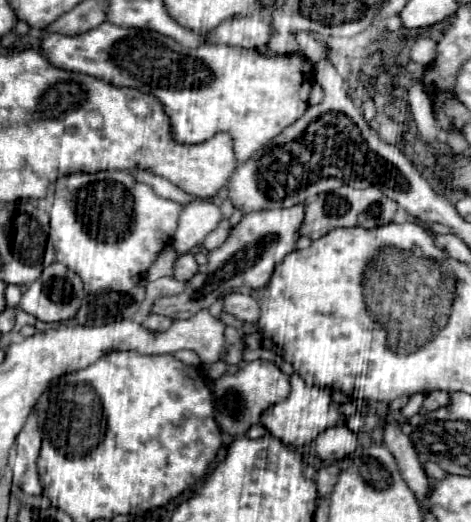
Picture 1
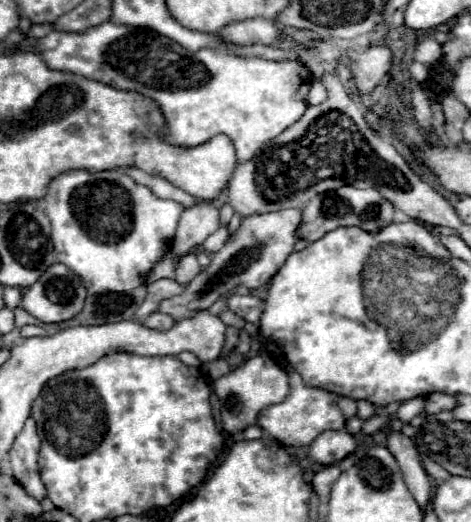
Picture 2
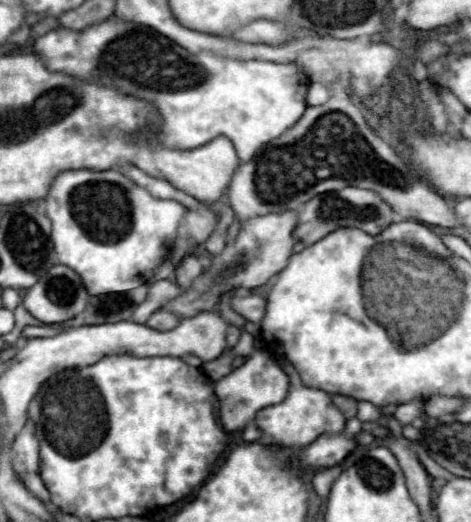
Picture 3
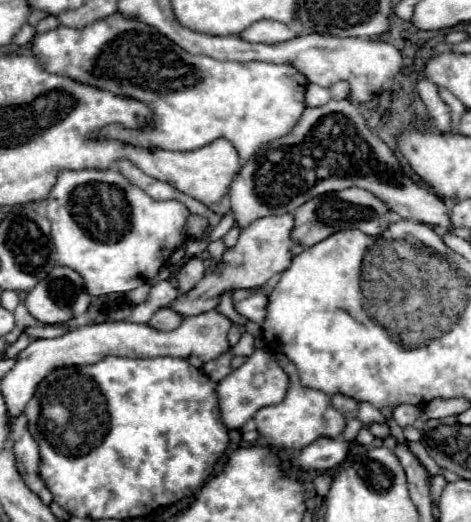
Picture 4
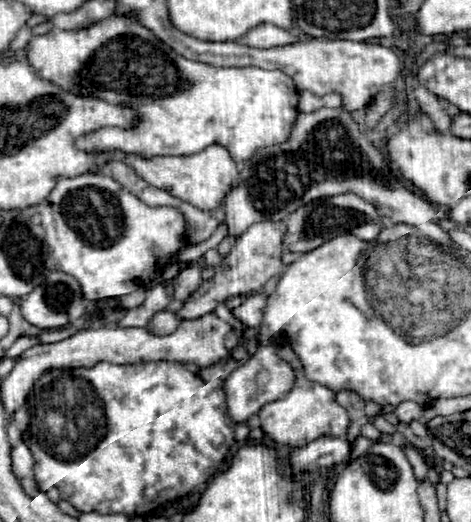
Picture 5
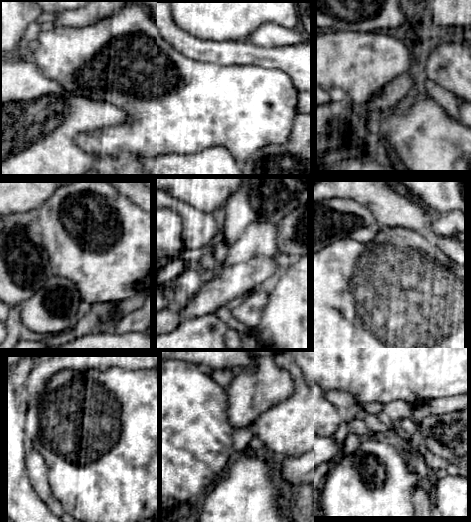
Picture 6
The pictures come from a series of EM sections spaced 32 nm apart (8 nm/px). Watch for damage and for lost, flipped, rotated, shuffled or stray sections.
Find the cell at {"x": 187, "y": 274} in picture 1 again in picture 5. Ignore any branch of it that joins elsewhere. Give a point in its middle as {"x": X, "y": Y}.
{"x": 191, "y": 278}

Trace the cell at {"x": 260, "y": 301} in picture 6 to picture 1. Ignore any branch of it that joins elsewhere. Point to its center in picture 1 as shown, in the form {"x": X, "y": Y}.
{"x": 248, "y": 309}

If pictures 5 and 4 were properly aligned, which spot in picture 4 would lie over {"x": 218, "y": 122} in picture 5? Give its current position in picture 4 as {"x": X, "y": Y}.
{"x": 223, "y": 118}

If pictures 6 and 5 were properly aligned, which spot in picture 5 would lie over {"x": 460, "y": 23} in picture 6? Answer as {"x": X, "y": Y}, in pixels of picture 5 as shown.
{"x": 453, "y": 32}

